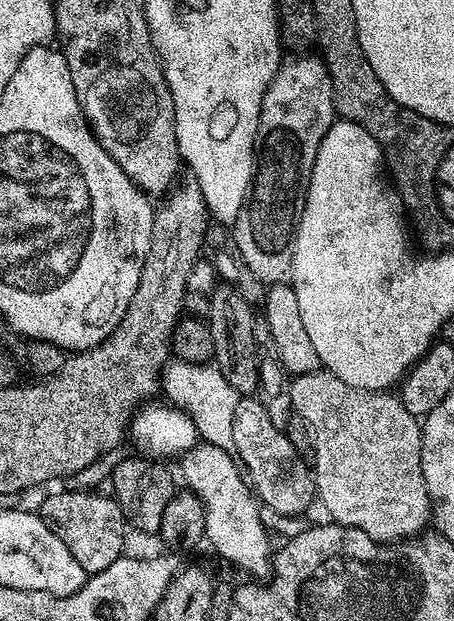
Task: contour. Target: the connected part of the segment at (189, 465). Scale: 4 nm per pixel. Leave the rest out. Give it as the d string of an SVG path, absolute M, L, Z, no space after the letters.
M205 442L197 443L181 457L187 489L195 493L206 511L205 541L226 560L262 580L271 575L270 540L258 510L259 501L233 455Z

